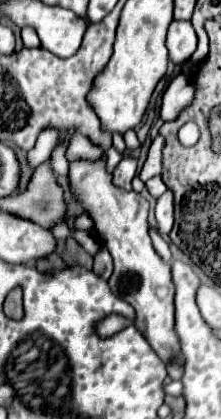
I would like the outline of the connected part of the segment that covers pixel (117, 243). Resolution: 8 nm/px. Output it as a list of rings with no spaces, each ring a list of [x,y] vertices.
[[[105,159],[71,161],[69,163],[69,191],[83,211],[93,219],[97,235],[103,239],[113,257],[113,275],[109,277],[111,291],[123,301],[131,303],[137,313],[135,325],[143,331],[155,353],[167,363],[179,353],[179,339],[173,333],[175,287],[171,281],[171,265],[155,253],[149,237],[149,203],[135,191],[125,191],[113,185],[113,175],[105,167]]]

